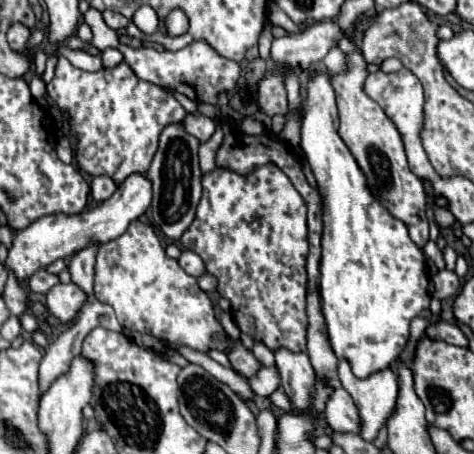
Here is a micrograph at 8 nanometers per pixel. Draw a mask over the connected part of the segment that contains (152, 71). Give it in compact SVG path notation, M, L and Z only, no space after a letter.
M199 40L177 52L157 52L153 48L129 48L119 44L119 52L123 54L123 62L137 74L137 78L151 82L159 88L169 88L173 92L185 94L193 102L217 104L219 92L229 92L239 78L239 64L217 54L207 42Z

